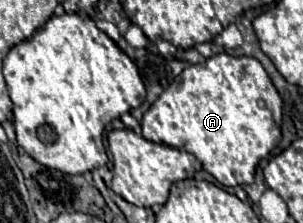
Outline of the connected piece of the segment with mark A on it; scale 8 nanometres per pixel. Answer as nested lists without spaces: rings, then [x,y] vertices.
[[[216,54],[184,72],[144,112],[142,136],[194,154],[222,186],[244,186],[254,180],[260,160],[278,146],[282,132],[282,98],[256,58]]]

